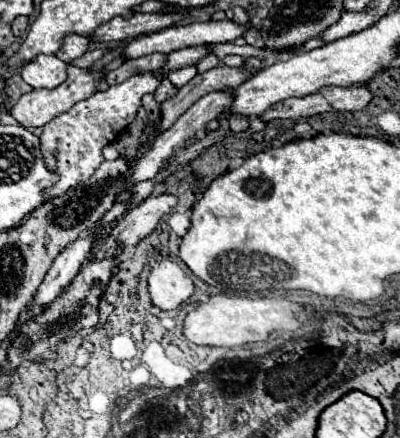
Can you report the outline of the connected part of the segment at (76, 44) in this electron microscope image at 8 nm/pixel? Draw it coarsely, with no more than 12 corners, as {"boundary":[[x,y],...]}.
{"boundary":[[66,36],[56,56],[70,64],[86,54],[88,38]]}

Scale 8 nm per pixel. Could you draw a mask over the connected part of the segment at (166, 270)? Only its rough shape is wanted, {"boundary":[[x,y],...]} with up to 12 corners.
{"boundary":[[172,260],[150,270],[152,304],[176,310],[194,294],[190,276]]}

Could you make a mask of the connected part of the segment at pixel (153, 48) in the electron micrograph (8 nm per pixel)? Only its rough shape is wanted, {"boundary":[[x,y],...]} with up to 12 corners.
{"boundary":[[232,20],[194,22],[136,38],[126,58],[168,54],[196,44],[234,42],[246,32]]}

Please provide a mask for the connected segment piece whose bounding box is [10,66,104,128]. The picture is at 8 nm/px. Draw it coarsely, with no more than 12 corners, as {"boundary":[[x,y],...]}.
{"boundary":[[68,66],[68,80],[24,94],[10,114],[48,124],[98,90],[102,70]]}

